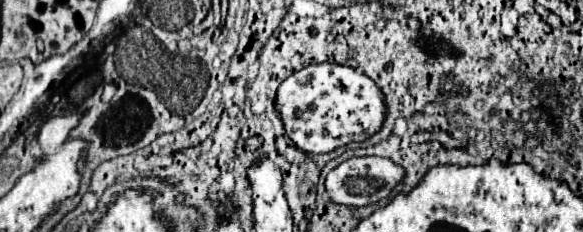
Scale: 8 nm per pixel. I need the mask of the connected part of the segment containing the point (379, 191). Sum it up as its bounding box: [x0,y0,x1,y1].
[325,157,405,207]

